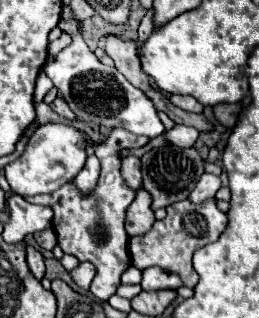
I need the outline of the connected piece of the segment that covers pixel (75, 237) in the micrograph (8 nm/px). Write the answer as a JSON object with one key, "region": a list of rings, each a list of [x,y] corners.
{"region":[[[114,128],[104,142],[96,144],[96,156],[102,162],[102,174],[96,190],[90,196],[82,196],[74,184],[64,184],[52,194],[38,194],[28,198],[32,204],[44,204],[54,210],[52,228],[58,236],[58,246],[64,250],[64,254],[74,254],[80,262],[88,260],[96,266],[98,274],[90,284],[90,292],[100,300],[108,300],[116,292],[120,284],[120,274],[130,266],[124,212],[134,200],[134,190],[124,186],[124,180],[120,176],[120,158],[116,156],[116,152],[120,148],[140,148],[148,142],[150,138],[146,136],[136,136],[124,128]]]}

